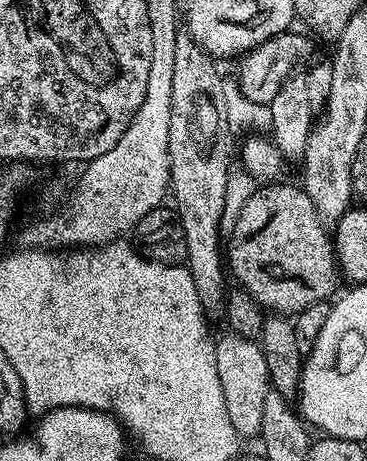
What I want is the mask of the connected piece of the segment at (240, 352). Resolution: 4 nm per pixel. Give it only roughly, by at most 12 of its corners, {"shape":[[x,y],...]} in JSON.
{"shape":[[225,333],[215,369],[231,425],[258,436],[271,389],[256,339]]}

